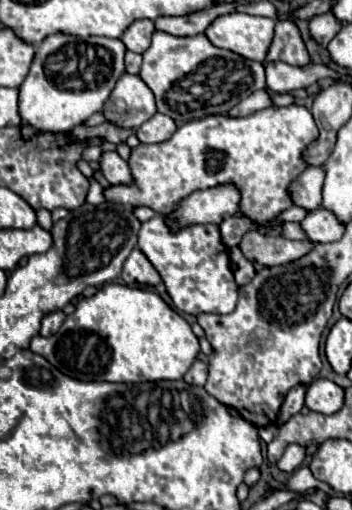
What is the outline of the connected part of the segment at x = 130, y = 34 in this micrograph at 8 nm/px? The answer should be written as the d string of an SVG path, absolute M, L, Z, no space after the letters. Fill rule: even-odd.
M140 19L134 21L122 35L122 43L126 45L126 49L134 51L134 53L144 53L152 41L152 33L156 31L154 21L150 19Z

